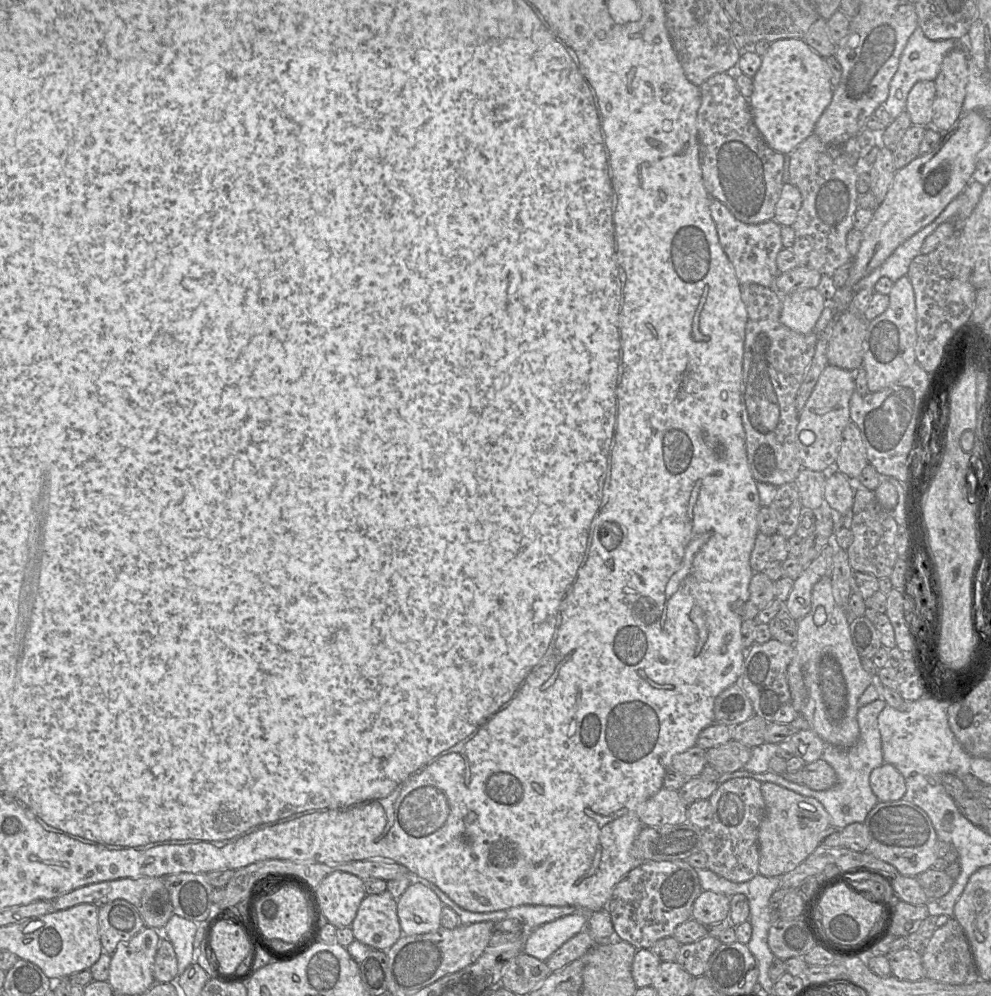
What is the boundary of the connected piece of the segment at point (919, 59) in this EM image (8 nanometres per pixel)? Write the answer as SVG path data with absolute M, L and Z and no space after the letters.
M919 27L913 32L901 54L898 69L889 84L889 95L883 103L891 120L897 118L905 110L908 94L914 84L919 81L934 81L940 72L944 57L951 50L963 46L963 40L930 40Z

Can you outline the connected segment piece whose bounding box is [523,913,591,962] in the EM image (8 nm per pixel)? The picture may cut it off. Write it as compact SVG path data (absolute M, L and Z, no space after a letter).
M590 914L564 916L531 930L523 952L545 962L566 941L586 929Z

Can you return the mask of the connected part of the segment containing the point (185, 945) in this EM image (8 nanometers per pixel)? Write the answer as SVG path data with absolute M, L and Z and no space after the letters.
M173 914L162 929L163 936L169 939L174 947L178 975L195 960L193 942L198 928L197 923Z

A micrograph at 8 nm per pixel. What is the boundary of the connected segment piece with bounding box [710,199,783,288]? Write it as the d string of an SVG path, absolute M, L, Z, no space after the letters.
M711 199L711 217L716 225L719 242L732 263L739 283L771 287L780 274L777 268L777 255L783 249L781 227L769 220L760 224L746 224L737 220L729 209L717 199Z

